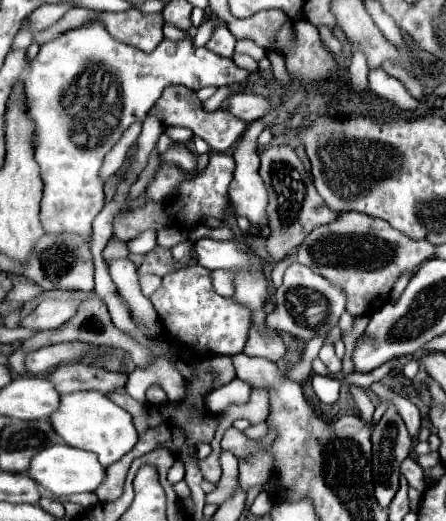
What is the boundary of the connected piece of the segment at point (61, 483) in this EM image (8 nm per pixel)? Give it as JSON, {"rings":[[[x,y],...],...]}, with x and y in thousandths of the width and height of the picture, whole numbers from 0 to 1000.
{"rings":[[[121,852],[121,856],[108,856],[103,864],[85,868],[67,883],[67,898],[58,902],[58,910],[85,933],[112,940],[117,948],[152,952],[152,948],[175,948],[175,944],[211,944],[233,921],[233,894],[224,894],[220,879],[211,879],[211,871],[202,871],[202,868],[184,868],[184,864],[148,856],[148,852]]]}

